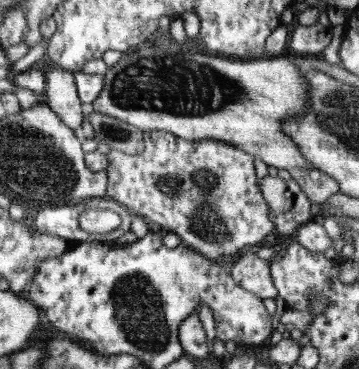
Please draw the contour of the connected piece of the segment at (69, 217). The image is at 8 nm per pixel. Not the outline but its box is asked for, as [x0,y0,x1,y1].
[34,198,132,244]

